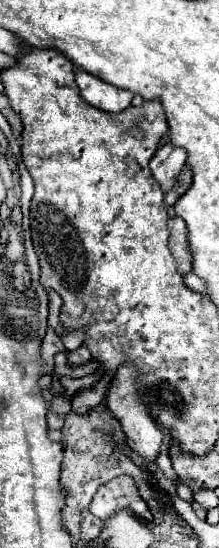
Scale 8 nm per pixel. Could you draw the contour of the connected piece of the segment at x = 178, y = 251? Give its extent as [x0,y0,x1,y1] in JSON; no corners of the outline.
[169,217,193,275]

